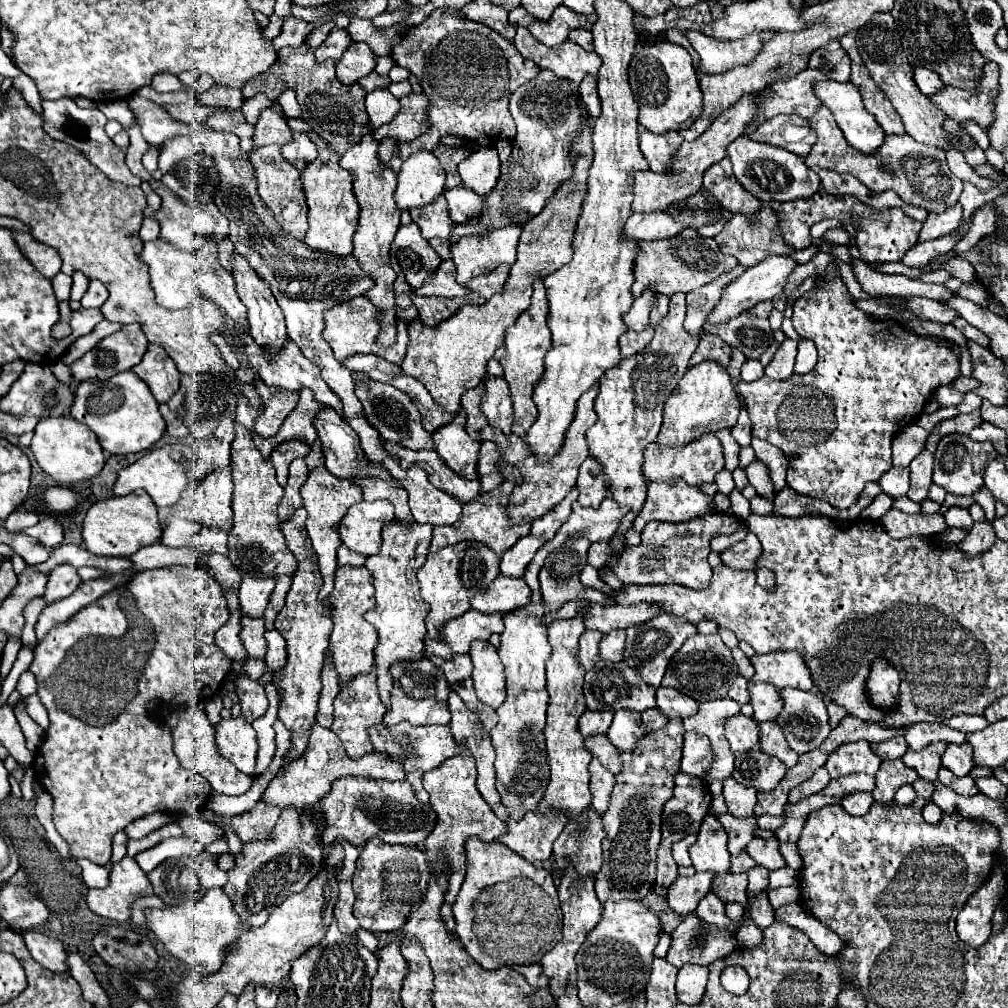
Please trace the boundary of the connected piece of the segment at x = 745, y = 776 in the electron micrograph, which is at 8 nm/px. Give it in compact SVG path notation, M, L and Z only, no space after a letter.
M753 748L749 752L737 754L733 778L743 786L753 786L759 792L767 792L779 784L785 776L787 766L773 756L761 752L761 748Z

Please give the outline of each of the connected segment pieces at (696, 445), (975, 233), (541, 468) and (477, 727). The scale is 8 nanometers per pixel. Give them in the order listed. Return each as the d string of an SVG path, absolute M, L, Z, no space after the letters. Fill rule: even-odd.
M703 434L699 440L693 440L691 444L685 444L683 448L669 448L663 444L649 444L645 450L645 464L643 474L647 483L665 482L670 484L676 478L683 478L691 486L701 486L705 482L713 482L715 474L725 466L723 460L723 446L717 440L715 434ZM669 468L669 470L665 470Z
M991 206L979 208L979 210L975 212L975 216L973 216L971 230L969 230L967 236L955 246L955 252L953 252L951 258L959 258L963 252L971 250L971 248L977 244L977 240L981 240L983 236L995 232L995 220L997 220L997 216L999 216L999 212L995 212Z
M599 381L593 384L591 390L587 390L579 400L577 400L577 410L575 410L575 420L571 422L571 426L567 428L567 436L563 442L561 452L557 452L547 464L537 464L535 456L529 456L521 462L517 462L515 466L519 468L521 476L523 476L523 484L517 486L509 498L509 506L507 512L513 518L513 522L531 522L537 516L543 516L547 510L551 510L553 506L557 506L575 486L577 482L577 470L583 464L583 460L589 456L589 448L585 442L585 430L595 424L595 410L593 410L593 400L595 400L599 389Z
M451 690L449 694L449 710L451 710L451 734L457 740L463 740L465 746L473 752L477 762L477 790L485 798L485 802L491 806L495 816L499 820L507 820L507 812L499 800L499 794L495 790L495 752L491 746L491 738L487 732L483 732L483 726L479 718L463 704L463 700Z

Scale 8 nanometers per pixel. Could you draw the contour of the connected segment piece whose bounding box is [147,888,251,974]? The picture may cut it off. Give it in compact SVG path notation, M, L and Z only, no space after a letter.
M221 888L207 890L207 894L195 902L169 906L165 910L147 910L147 918L151 930L165 944L165 948L175 958L187 962L195 972L201 974L219 972L227 948L235 944L235 940L239 940L243 932L251 930L249 924L241 922L231 900L227 900L227 894L221 892Z

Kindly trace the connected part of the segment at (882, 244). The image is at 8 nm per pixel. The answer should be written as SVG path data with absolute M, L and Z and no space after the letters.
M819 190L810 198L801 198L801 200L791 200L783 202L777 208L779 220L781 220L781 232L785 242L793 244L797 250L807 248L813 244L813 238L809 234L811 226L825 220L825 218L837 218L841 222L849 222L855 228L855 246L859 248L861 260L863 262L897 262L903 258L903 254L915 246L921 222L911 220L903 210L899 208L887 208L887 210L873 210L867 204L861 204L853 196L831 196L822 190Z

